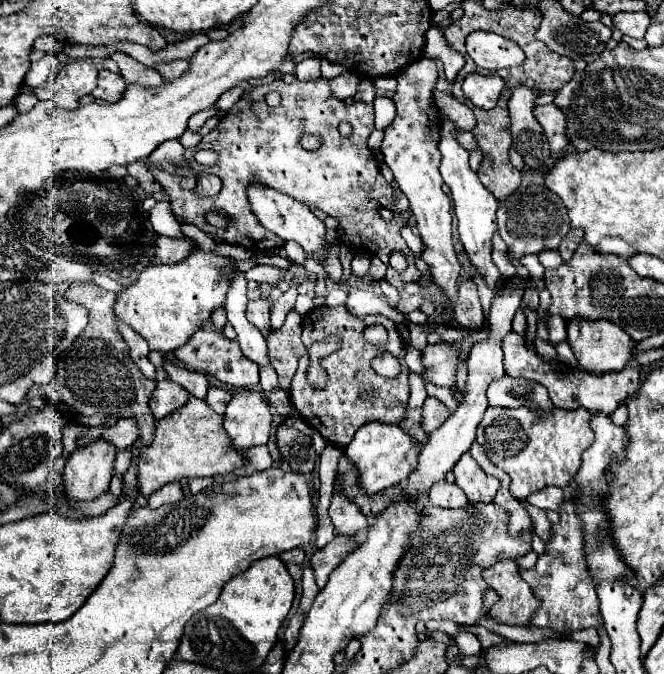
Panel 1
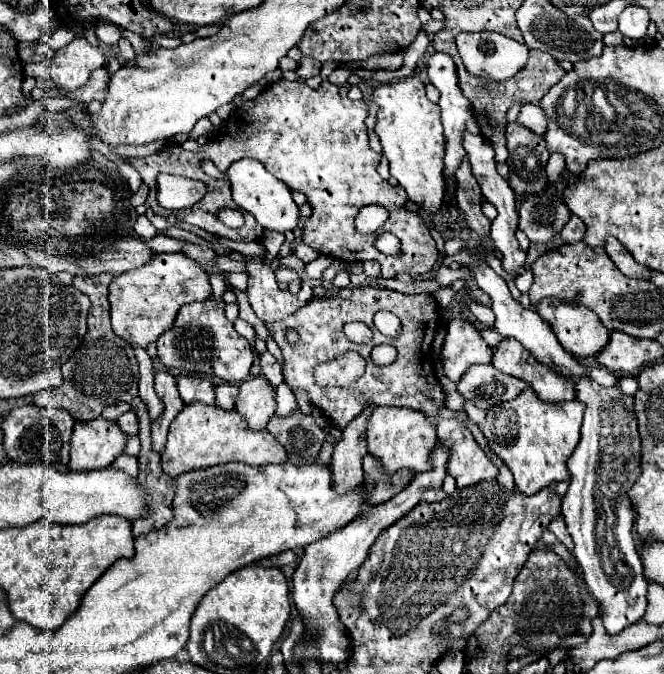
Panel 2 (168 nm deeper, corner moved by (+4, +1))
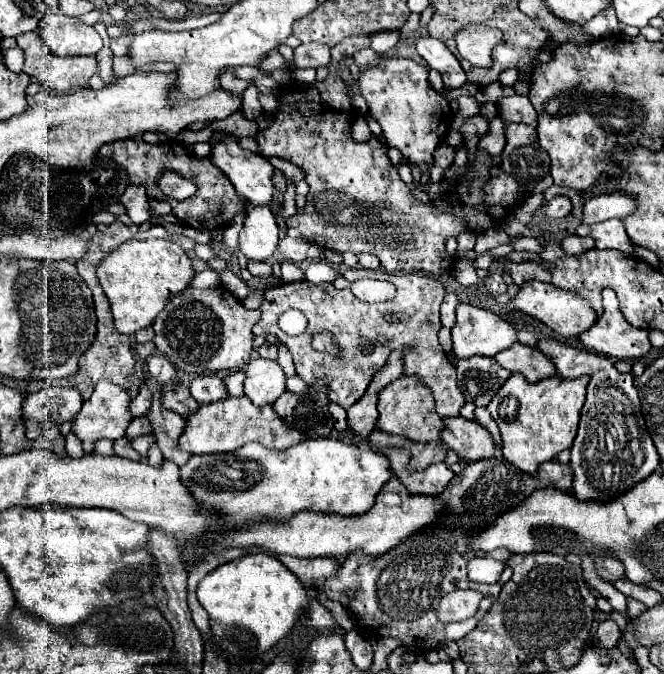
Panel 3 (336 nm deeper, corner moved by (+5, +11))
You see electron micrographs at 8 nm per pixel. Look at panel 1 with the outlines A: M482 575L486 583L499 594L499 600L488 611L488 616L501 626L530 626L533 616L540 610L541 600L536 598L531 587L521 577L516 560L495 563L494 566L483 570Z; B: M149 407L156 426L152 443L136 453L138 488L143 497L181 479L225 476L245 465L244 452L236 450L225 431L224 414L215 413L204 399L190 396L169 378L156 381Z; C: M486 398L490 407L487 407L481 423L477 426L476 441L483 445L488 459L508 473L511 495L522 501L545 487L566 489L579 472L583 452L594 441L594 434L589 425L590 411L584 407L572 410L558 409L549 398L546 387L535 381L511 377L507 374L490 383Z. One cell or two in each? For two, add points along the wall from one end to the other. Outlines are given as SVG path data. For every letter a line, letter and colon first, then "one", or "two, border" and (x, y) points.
A: one
B: two, border (190, 396), (177, 410), (156, 421)
C: two, border (490, 407), (517, 407), (521, 405), (531, 406), (539, 411), (554, 407)

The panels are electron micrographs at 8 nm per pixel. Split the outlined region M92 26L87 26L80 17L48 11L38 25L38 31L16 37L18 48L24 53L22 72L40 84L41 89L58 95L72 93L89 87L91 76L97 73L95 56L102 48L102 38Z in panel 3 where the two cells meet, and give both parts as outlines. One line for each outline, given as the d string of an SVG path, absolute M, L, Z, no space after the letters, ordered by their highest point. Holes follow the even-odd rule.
M48 11L38 25L38 36L56 56L96 56L102 48L102 38L80 17Z
M38 31L27 32L16 37L18 48L24 53L22 72L31 76L40 84L41 89L52 91L58 95L72 93L78 89L89 87L91 76L97 73L98 66L94 56L56 56L38 36Z

